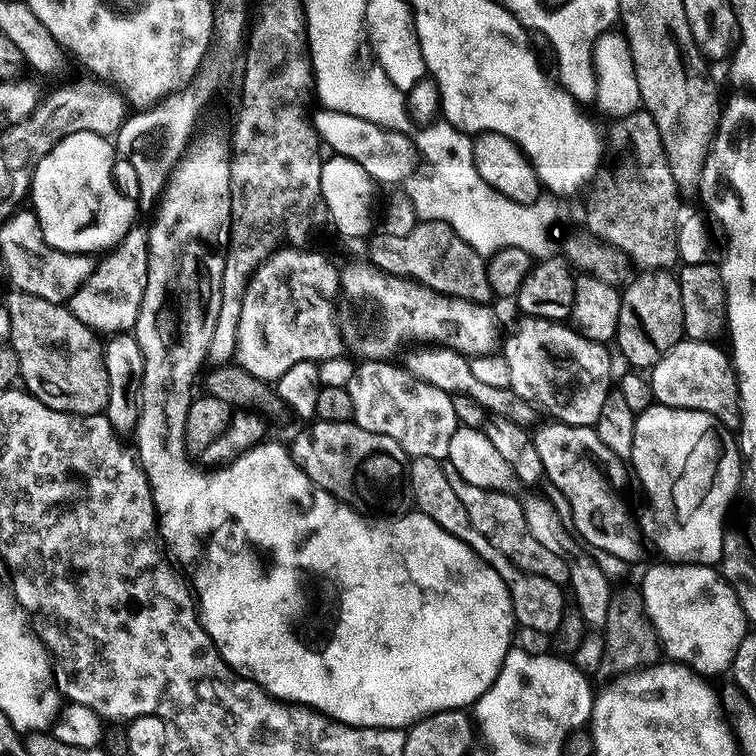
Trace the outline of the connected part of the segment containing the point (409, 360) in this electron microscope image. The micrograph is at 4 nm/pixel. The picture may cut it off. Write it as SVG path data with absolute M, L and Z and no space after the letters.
M435 342L425 343L423 346L412 346L402 359L402 367L414 378L422 382L430 382L430 386L438 386L438 390L449 393L452 396L466 395L474 398L485 411L493 417L512 421L523 426L530 425L536 414L535 407L522 399L512 388L502 388L484 385L483 381L471 372L468 365L469 357L456 352L452 348L445 348Z

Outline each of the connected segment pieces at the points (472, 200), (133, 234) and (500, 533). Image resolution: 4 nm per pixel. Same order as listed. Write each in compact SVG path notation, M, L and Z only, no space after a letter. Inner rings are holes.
M447 122L429 123L414 136L415 151L428 163L432 176L412 174L403 181L402 192L413 203L420 220L446 222L470 247L487 258L507 248L526 250L537 261L561 255L561 201L551 194L541 195L532 204L519 204L503 196L478 174L472 153L473 137L459 132Z
M133 226L119 245L99 257L84 285L66 301L66 307L97 334L135 329L142 306L142 294L146 290L147 273L148 233L143 227Z
M450 463L444 464L444 473L451 487L458 494L459 501L466 506L474 529L484 536L489 549L506 554L506 558L510 558L510 562L514 562L514 566L518 566L523 572L541 576L561 586L569 583L569 561L565 560L555 547L538 542L538 538L534 538L534 534L530 534L530 524L521 501L516 501L510 493L504 492L505 490L494 488L474 490L474 486L466 482Z

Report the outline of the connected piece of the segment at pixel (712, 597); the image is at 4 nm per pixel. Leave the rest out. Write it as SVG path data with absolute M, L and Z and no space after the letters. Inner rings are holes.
M659 563L645 570L638 593L644 600L644 613L658 634L663 655L705 678L727 673L738 646L742 646L742 638L750 631L730 582L726 582L719 567L711 564Z

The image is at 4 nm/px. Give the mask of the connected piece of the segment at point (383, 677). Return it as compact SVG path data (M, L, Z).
M142 388L140 391L140 413L138 414L138 422L134 429L134 437L136 436L136 444L134 443L134 451L139 457L140 466L144 469L148 485L152 491L152 501L156 507L156 523L160 530L160 538L163 547L166 549L167 555L181 569L192 568L192 576L190 575L190 584L194 589L194 599L198 609L198 619L201 626L206 630L206 634L210 634L210 638L214 642L214 646L218 650L218 654L222 659L235 670L239 676L254 681L258 686L265 688L271 696L275 696L278 700L291 702L305 708L312 708L315 712L320 712L323 716L328 716L331 720L337 720L343 724L349 724L355 728L403 728L411 729L413 724L417 724L419 720L424 720L427 716L433 716L435 712L454 712L457 710L468 710L475 705L476 700L482 698L484 694L491 688L491 684L498 678L499 671L502 670L503 660L506 654L514 646L514 633L517 631L516 615L514 614L514 606L510 598L510 590L506 586L506 582L502 582L502 578L498 574L498 570L494 570L489 566L481 553L476 552L466 542L460 541L454 534L448 533L434 522L434 518L430 518L425 512L413 510L404 513L402 516L395 518L372 518L369 519L363 512L356 512L349 504L343 504L338 498L334 498L326 490L316 487L310 477L292 461L292 453L287 447L284 448L280 444L266 444L267 442L259 442L253 445L248 451L241 453L235 460L227 461L220 466L217 472L203 472L200 468L195 468L195 463L189 461L185 465L169 465L163 459L166 450L166 436L148 436L148 388Z

